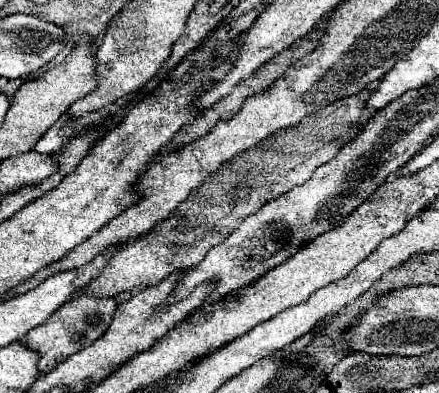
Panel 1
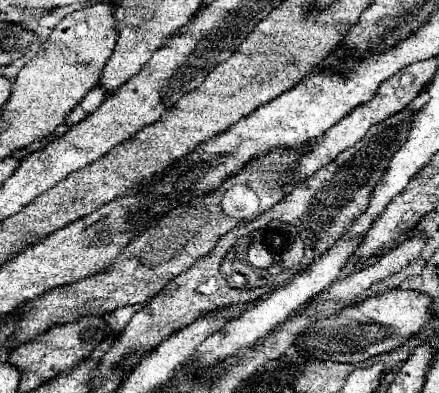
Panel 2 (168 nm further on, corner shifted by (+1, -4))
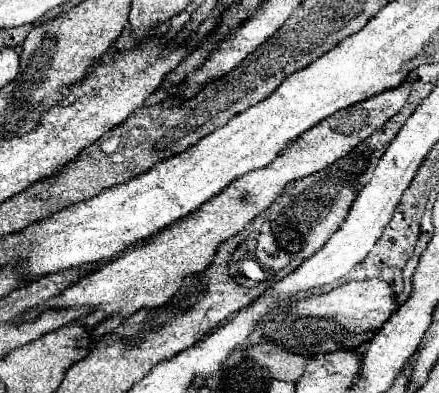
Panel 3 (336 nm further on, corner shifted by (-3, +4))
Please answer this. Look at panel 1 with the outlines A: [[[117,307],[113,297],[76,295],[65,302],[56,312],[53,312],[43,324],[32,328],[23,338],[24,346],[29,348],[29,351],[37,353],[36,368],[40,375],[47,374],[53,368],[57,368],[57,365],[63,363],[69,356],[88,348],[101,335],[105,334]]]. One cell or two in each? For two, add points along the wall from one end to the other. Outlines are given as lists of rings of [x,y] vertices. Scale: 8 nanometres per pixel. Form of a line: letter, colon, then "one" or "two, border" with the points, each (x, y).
A: one

